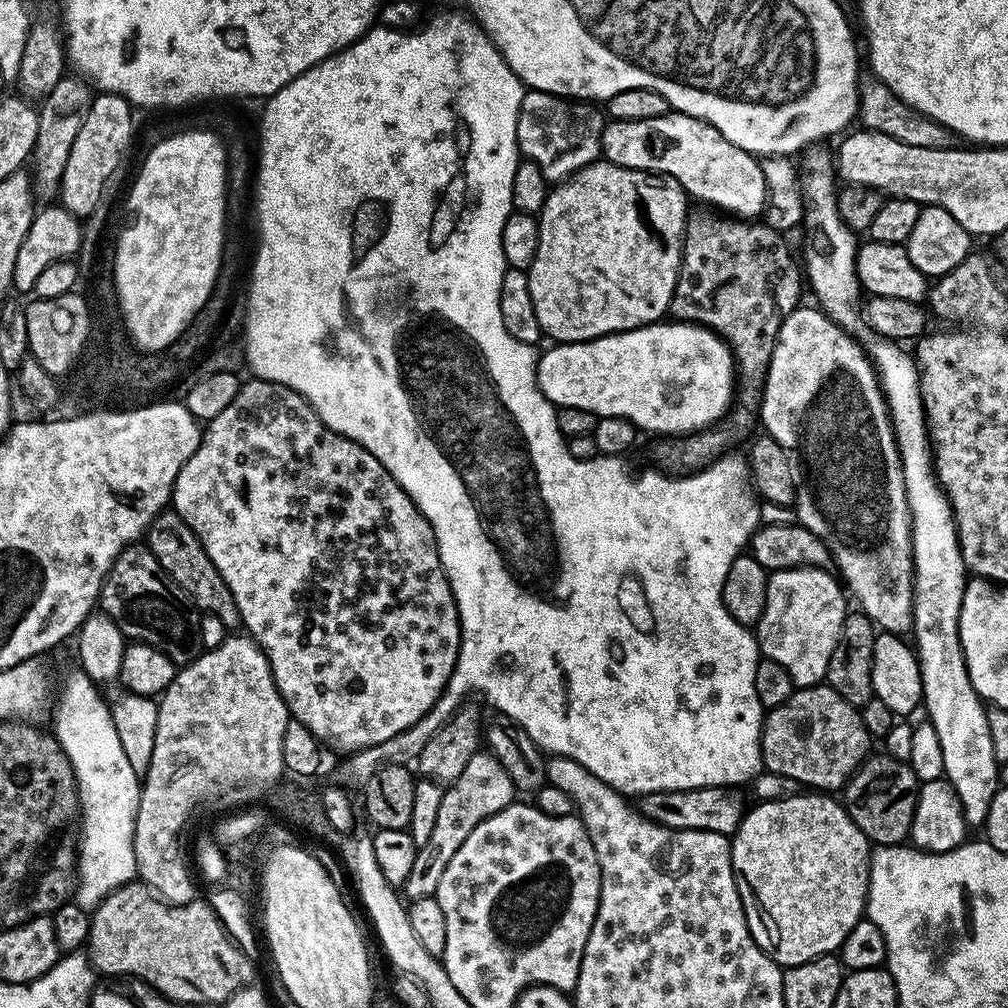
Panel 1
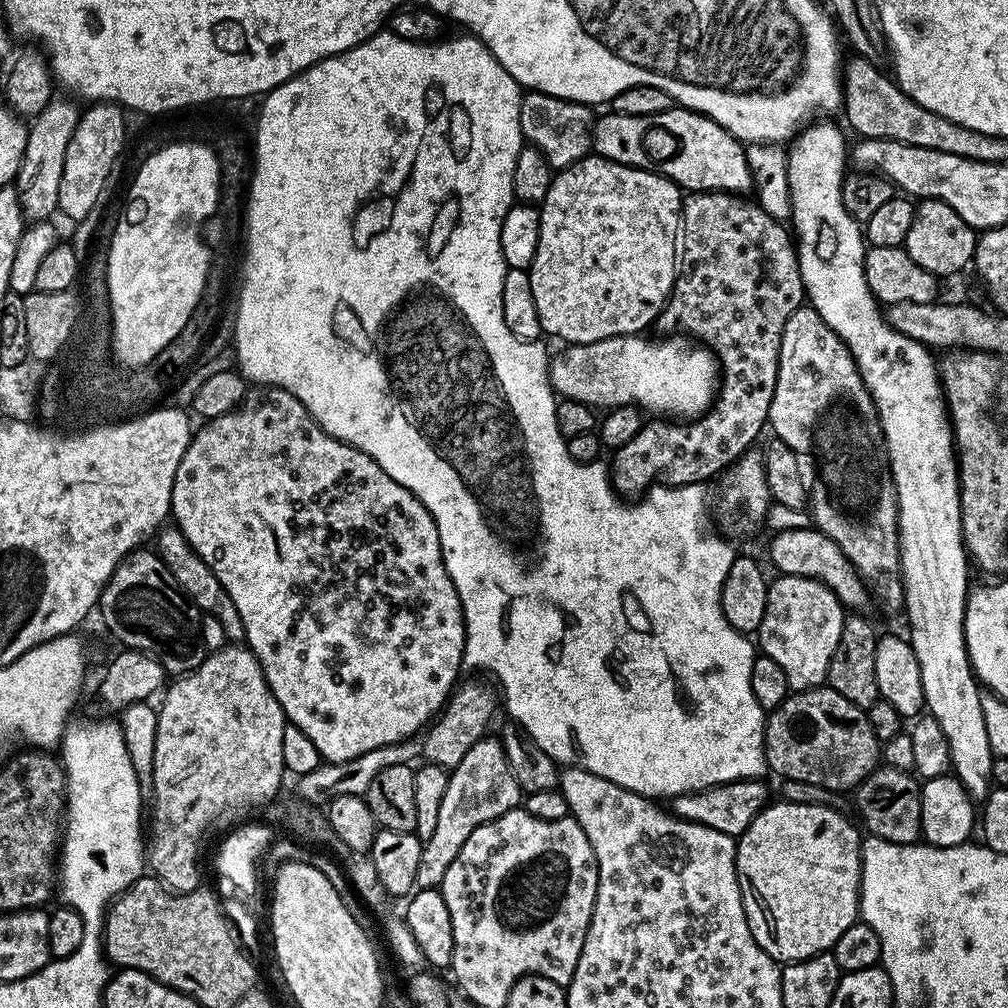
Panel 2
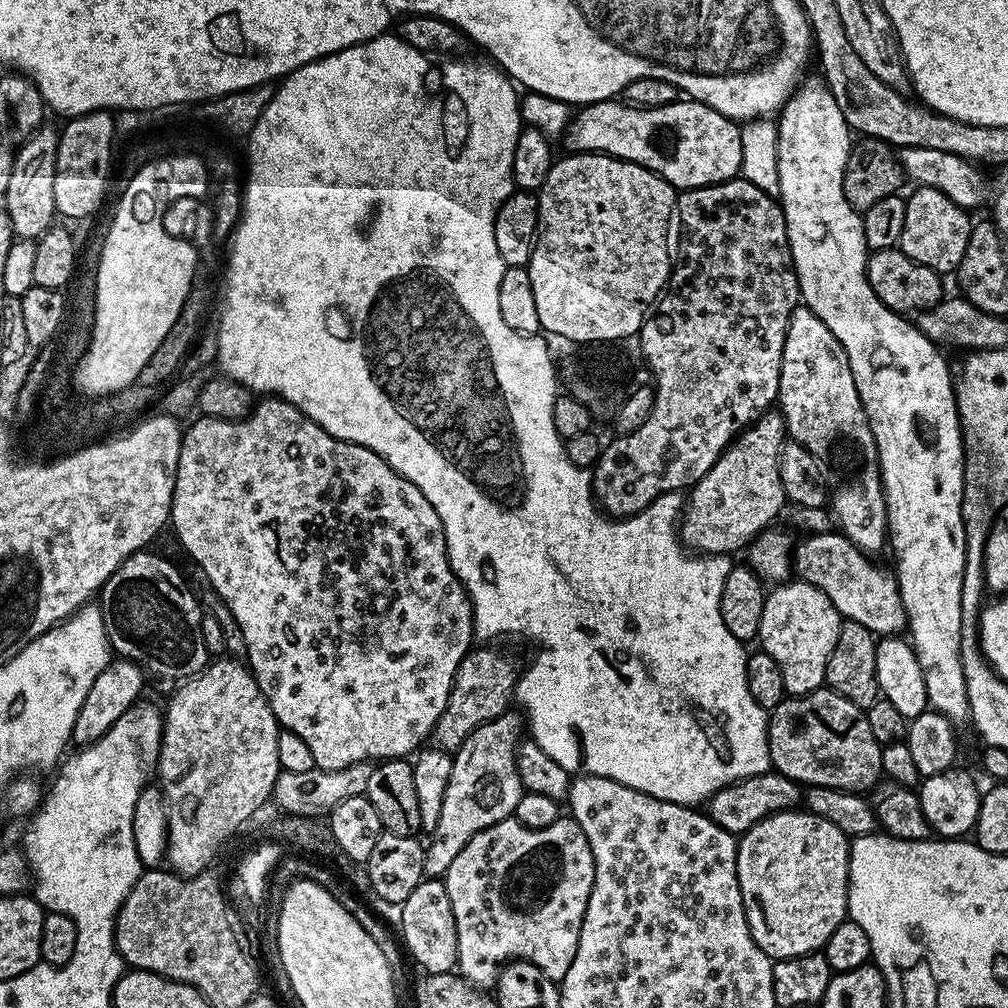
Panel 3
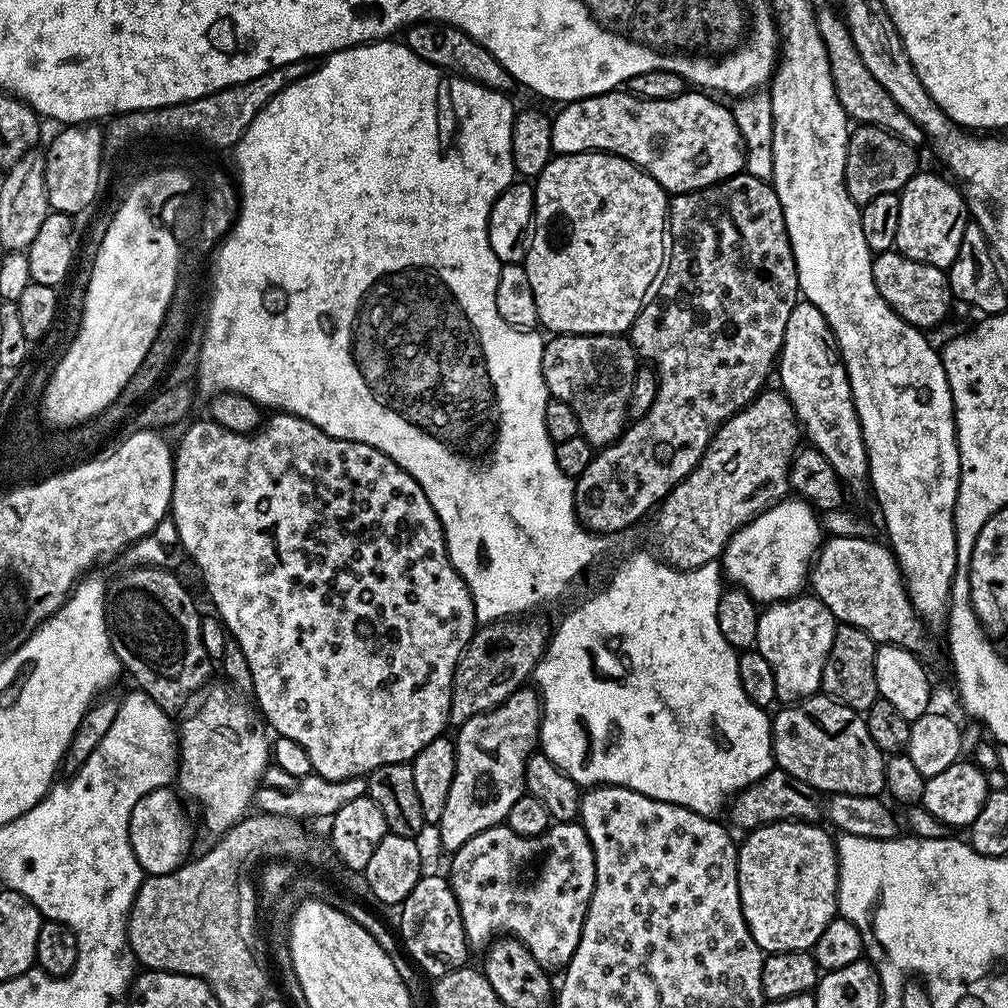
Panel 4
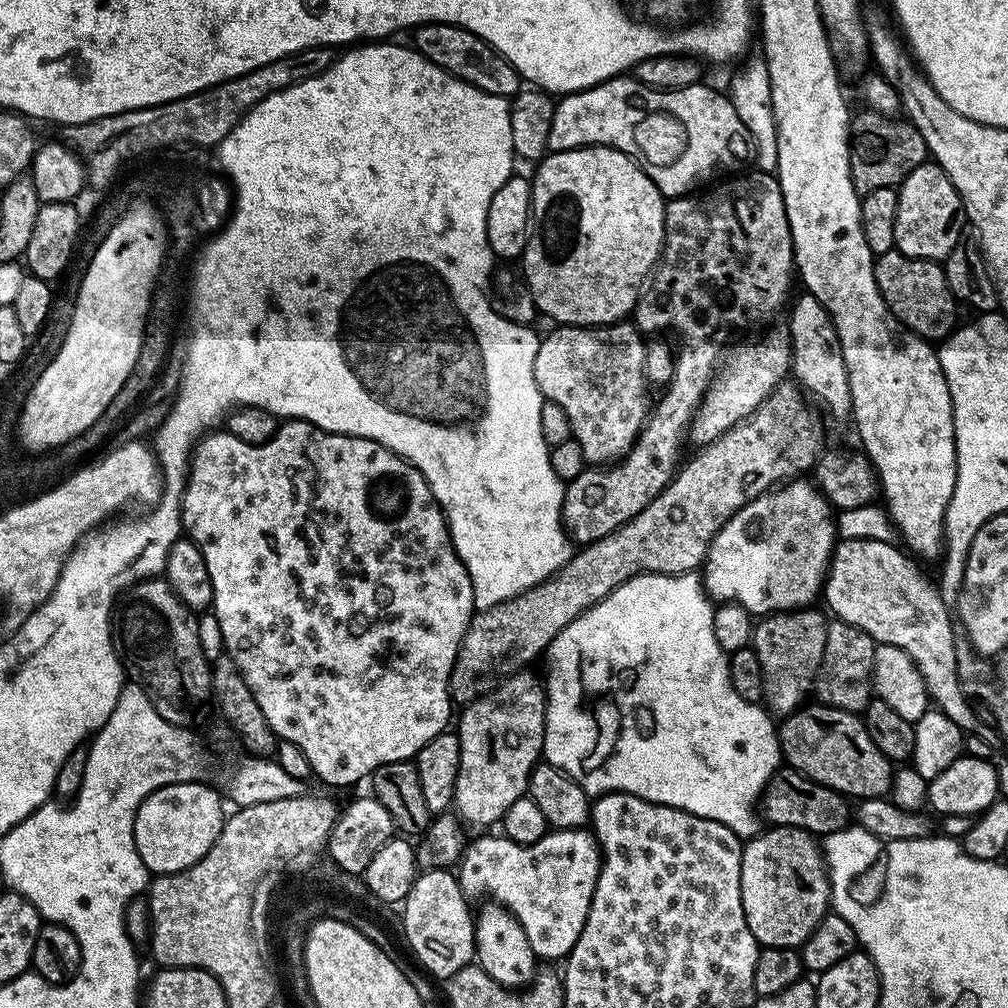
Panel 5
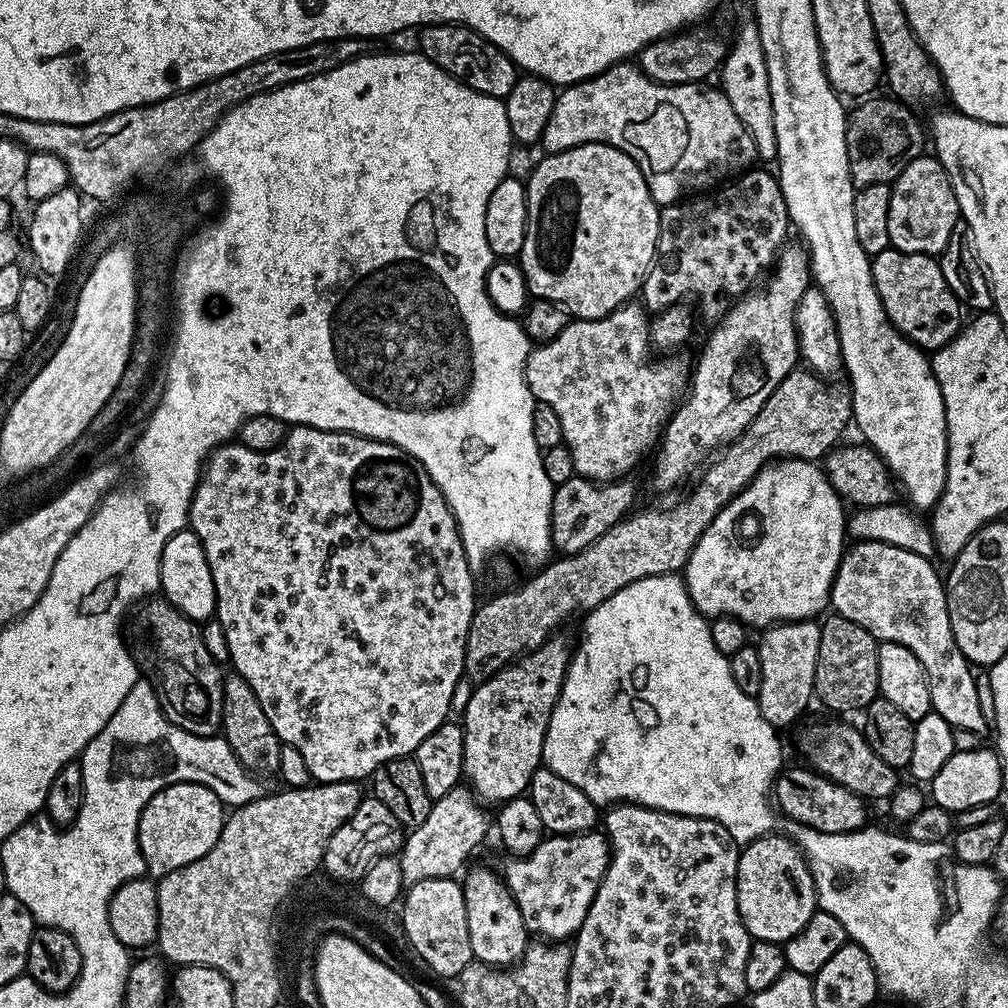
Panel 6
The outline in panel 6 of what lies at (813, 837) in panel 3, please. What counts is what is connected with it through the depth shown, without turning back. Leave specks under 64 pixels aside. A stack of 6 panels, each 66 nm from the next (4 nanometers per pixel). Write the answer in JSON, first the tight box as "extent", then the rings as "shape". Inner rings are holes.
{"extent":[736,834,816,944],"shape":[[[769,834],[760,836],[752,843],[743,845],[736,871],[736,901],[742,922],[753,940],[769,940],[775,944],[783,944],[785,940],[794,938],[816,911],[816,883],[810,874],[808,864],[804,861],[804,853],[787,835]]]}

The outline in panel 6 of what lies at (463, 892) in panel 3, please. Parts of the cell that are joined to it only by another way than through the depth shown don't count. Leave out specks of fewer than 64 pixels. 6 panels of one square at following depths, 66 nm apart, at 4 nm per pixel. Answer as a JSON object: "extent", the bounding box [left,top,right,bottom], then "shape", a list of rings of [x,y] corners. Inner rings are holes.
{"extent":[502,830,609,942],"shape":[[[593,830],[576,835],[549,835],[531,855],[509,859],[509,864],[502,868],[502,879],[529,933],[548,942],[564,942],[575,937],[598,886],[604,881],[609,855],[607,835]]]}

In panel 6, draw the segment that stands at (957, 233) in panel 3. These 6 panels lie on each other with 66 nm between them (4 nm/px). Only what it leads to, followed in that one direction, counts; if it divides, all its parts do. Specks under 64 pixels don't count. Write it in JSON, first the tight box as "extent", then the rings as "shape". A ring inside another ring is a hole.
{"extent":[890,154,961,257],"shape":[[[921,154],[898,174],[898,178],[893,180],[890,194],[890,245],[900,252],[910,254],[926,254],[927,256],[939,257],[944,251],[946,242],[950,242],[950,234],[956,224],[961,223],[960,207],[958,198],[954,198],[954,190],[950,186],[950,178],[946,170],[940,165],[940,161],[932,154]]]}

